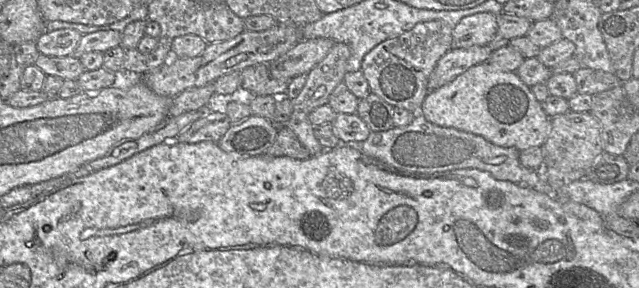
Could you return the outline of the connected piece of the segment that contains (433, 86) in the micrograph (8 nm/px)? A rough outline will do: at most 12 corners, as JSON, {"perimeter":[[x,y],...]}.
{"perimeter":[[488,45],[451,49],[437,62],[428,91],[486,62]]}

